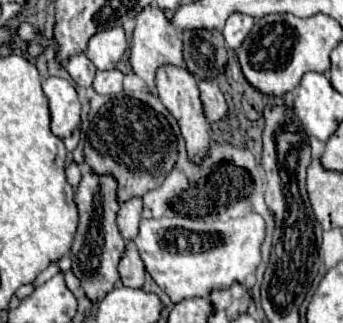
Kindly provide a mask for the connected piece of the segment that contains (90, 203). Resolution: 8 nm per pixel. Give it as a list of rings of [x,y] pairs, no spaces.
[[[84,168],[82,180],[76,190],[76,206],[80,212],[80,222],[76,230],[76,238],[72,244],[72,272],[82,282],[86,296],[92,302],[98,302],[106,290],[112,290],[118,278],[118,260],[124,254],[124,238],[120,236],[116,224],[118,212],[118,196],[116,196],[116,180],[108,174],[94,174],[90,168]]]

